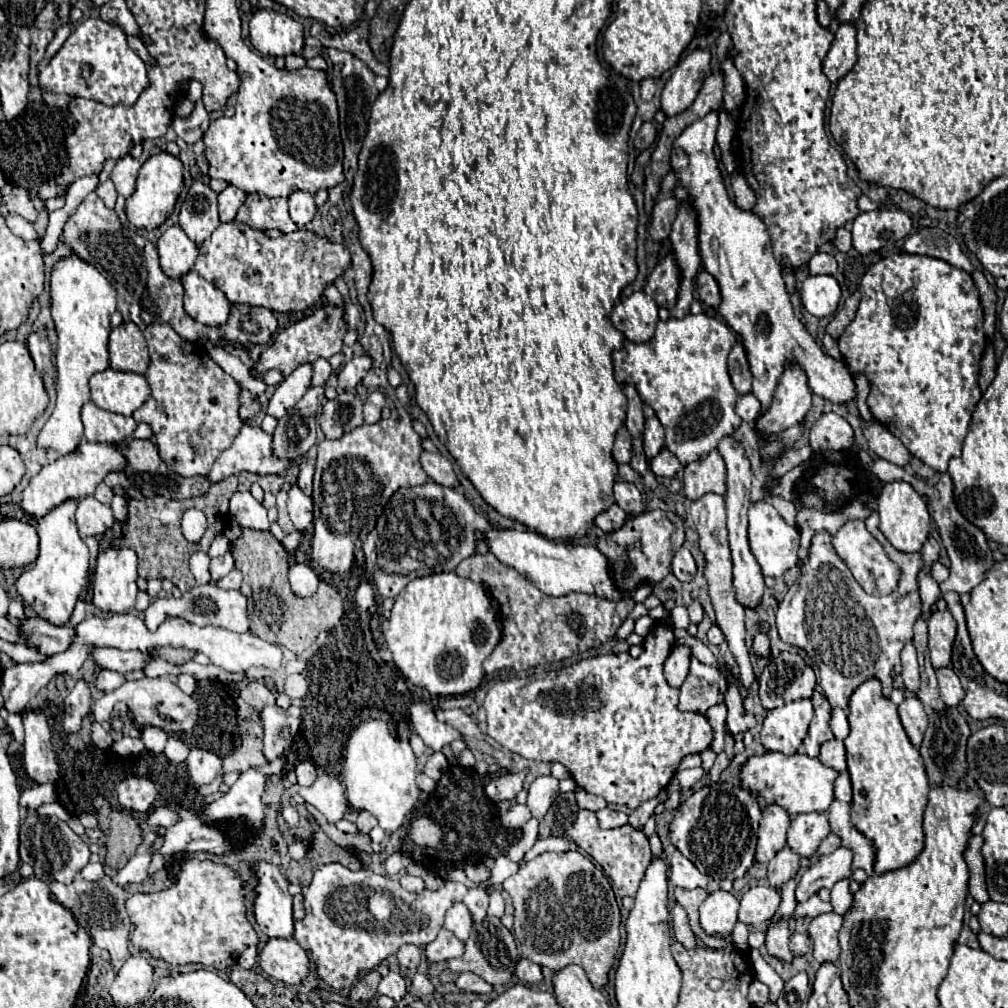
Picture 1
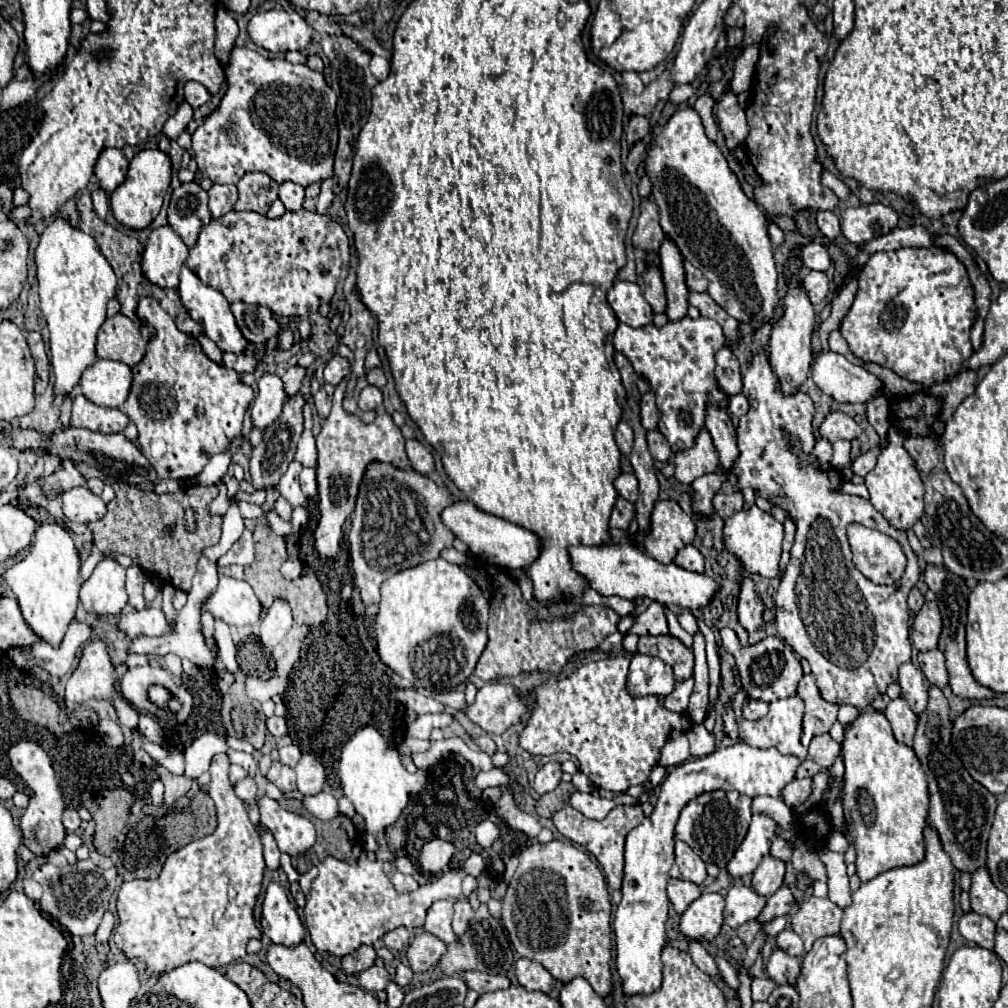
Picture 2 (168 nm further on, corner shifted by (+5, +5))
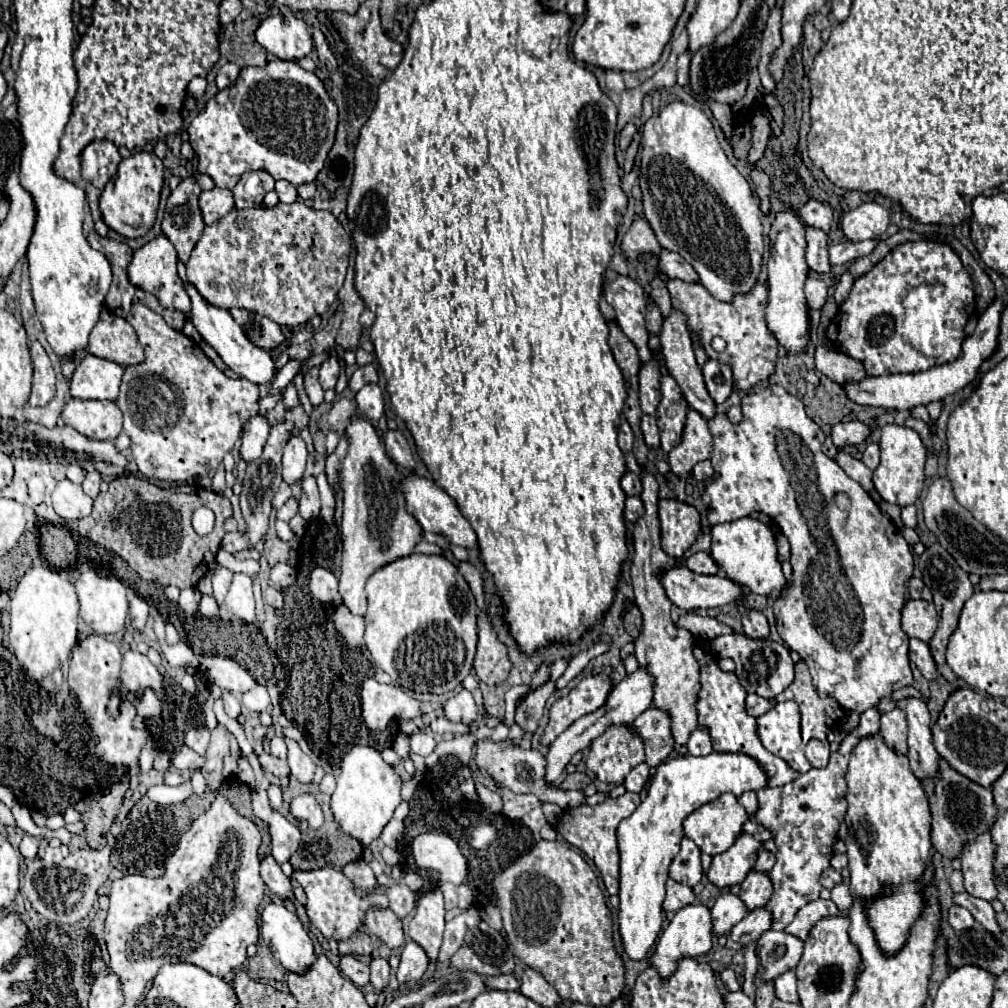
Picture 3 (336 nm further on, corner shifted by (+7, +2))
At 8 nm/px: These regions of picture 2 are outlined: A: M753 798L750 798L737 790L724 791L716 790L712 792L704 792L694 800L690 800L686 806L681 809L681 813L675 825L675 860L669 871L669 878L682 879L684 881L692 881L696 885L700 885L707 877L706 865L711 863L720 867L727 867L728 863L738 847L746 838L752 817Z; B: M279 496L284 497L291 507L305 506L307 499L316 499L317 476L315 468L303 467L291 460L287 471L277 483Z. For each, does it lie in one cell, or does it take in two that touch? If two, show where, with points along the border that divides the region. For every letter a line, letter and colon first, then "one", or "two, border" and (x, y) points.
A: two, border (675, 840), (678, 839), (684, 842), (706, 864)
B: two, border (303, 467), (298, 474), (298, 483), (301, 491), (307, 498)

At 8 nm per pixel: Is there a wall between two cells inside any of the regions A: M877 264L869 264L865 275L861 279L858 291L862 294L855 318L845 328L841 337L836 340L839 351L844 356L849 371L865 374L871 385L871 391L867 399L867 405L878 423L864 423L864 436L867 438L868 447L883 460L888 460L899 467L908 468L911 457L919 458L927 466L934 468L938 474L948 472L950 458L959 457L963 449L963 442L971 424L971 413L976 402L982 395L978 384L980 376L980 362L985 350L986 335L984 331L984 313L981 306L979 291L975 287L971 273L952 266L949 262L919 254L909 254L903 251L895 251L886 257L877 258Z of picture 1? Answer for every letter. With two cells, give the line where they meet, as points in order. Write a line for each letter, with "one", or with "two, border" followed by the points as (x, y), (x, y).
A: two, border (878, 423), (880, 422), (884, 425), (906, 447), (912, 456)

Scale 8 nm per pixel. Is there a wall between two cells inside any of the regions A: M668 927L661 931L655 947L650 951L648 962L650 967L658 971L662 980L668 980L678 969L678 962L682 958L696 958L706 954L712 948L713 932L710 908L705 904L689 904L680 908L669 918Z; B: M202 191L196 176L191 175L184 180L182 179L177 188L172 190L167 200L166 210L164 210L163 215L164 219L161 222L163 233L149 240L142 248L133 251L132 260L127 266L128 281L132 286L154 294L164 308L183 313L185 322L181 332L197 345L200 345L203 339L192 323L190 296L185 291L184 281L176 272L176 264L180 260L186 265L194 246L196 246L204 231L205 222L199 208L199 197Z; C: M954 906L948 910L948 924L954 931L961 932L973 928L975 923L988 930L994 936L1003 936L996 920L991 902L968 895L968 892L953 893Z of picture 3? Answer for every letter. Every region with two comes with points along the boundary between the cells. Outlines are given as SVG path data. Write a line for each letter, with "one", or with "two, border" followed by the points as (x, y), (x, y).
A: one
B: two, border (163, 232), (163, 235), (172, 244), (179, 259)
C: two, border (954, 904), (965, 907), (976, 921)

